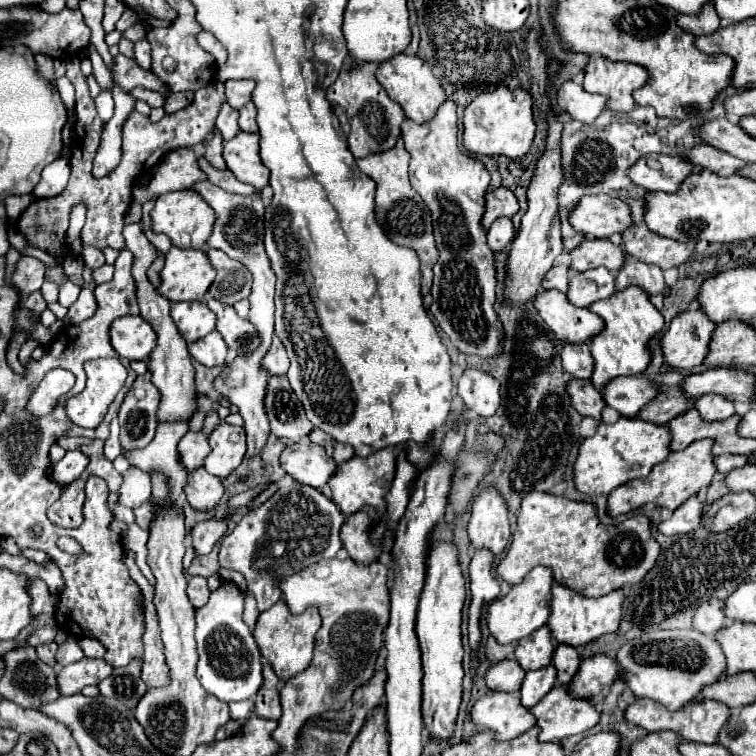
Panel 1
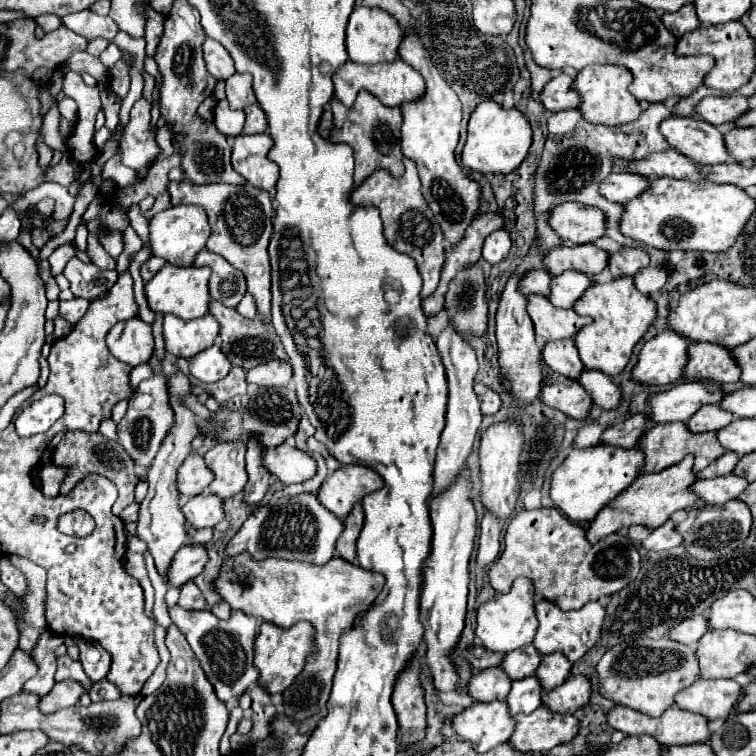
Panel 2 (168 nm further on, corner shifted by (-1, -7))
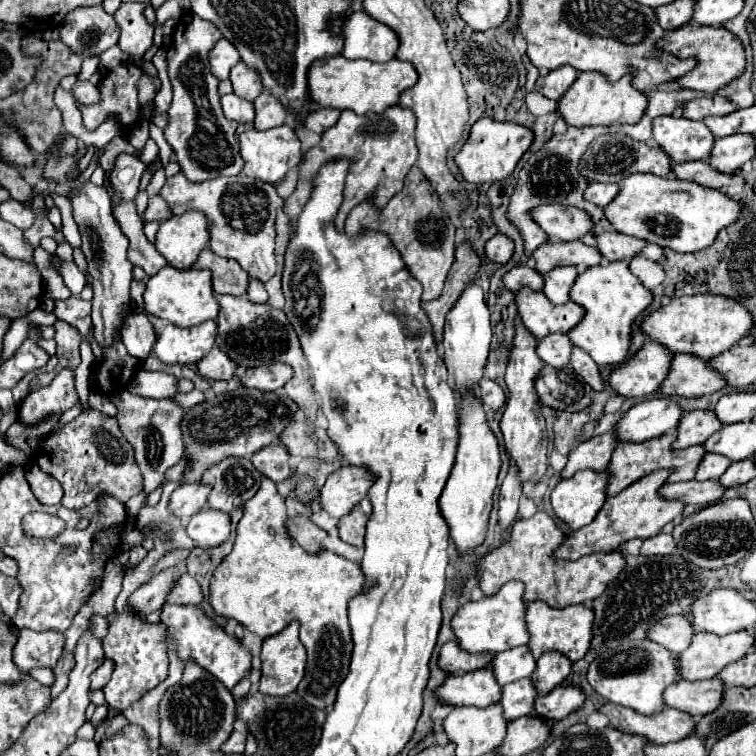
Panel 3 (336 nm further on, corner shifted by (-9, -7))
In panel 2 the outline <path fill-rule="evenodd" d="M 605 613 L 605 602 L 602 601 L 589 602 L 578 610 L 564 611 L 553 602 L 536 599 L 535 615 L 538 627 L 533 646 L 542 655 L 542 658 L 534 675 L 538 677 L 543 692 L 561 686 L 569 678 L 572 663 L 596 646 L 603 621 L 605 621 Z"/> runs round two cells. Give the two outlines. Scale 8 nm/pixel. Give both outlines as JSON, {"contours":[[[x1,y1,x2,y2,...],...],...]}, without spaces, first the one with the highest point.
{"contours":[[[537,598,535,601,535,615,538,627,533,646,541,655,561,652,569,662,575,663,598,643,601,627,603,627,603,621,605,621,605,613,605,602,602,601,589,602,578,610,564,611,560,610,553,602]],[[553,652,542,655,534,675,539,679,542,691,547,692,561,686,569,678,571,667,572,663,561,652]]]}

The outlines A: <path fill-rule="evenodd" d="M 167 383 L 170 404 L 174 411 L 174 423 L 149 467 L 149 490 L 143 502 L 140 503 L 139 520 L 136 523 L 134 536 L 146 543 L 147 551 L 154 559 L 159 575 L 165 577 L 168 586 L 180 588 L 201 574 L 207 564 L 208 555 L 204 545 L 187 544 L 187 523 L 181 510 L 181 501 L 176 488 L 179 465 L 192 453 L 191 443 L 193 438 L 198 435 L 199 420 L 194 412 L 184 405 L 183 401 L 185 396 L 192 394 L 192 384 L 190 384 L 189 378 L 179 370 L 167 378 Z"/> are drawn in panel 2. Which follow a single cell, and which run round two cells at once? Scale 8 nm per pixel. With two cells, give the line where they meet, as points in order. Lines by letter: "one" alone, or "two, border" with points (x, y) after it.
A: two, border (186, 544), (172, 556), (165, 577)

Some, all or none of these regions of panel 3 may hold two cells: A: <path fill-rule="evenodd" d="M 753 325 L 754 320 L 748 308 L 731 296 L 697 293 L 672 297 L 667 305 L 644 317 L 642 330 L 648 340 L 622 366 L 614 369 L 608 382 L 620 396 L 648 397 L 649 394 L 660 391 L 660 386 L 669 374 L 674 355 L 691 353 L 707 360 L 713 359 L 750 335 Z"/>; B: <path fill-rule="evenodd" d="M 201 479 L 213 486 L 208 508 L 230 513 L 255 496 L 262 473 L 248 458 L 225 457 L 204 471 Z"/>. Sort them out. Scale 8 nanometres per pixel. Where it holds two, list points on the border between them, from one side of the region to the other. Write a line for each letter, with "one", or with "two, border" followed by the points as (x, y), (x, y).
A: two, border (648, 340), (651, 339), (662, 343), (674, 354)
B: one

